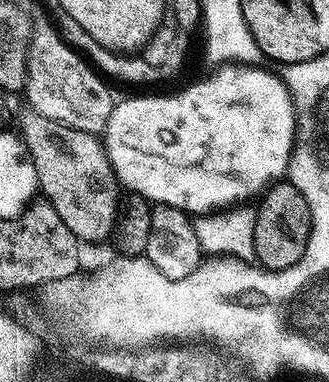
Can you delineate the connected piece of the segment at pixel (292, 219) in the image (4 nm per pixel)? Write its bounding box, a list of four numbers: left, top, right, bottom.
[253,182,313,272]

